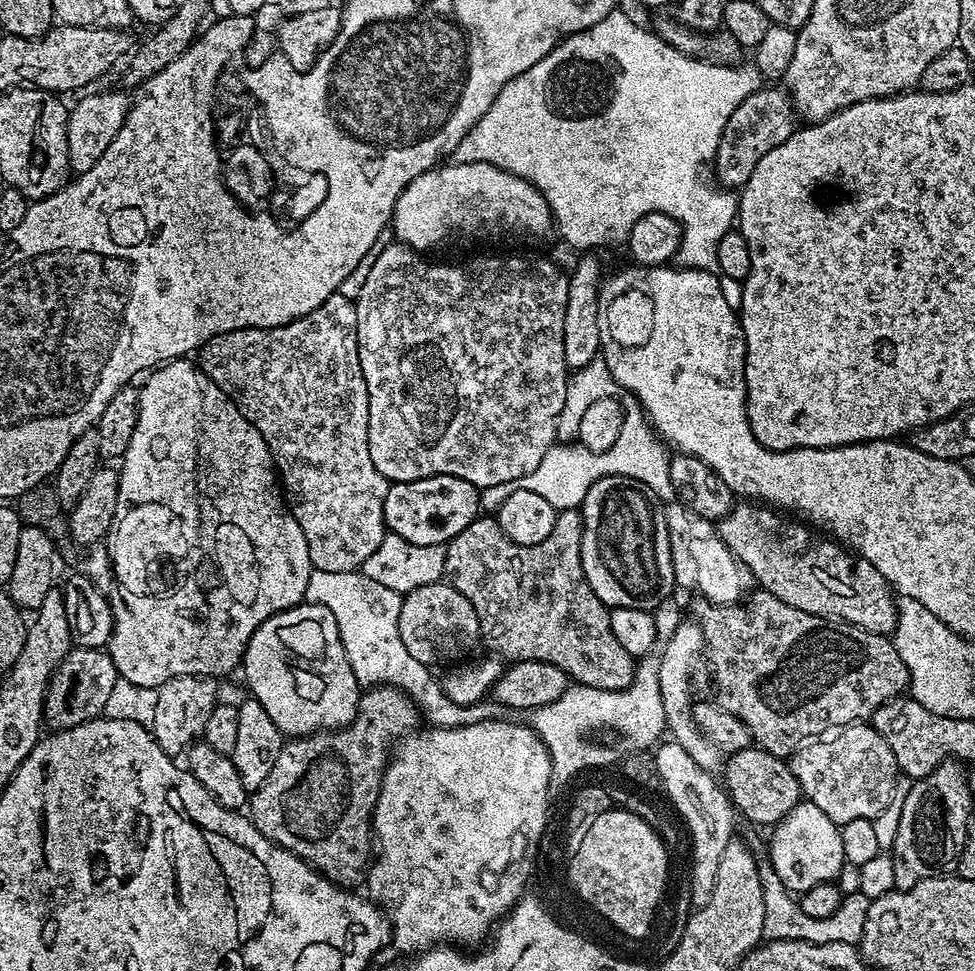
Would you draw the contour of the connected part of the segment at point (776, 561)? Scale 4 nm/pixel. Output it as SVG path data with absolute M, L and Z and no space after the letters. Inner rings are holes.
M740 502L718 524L722 542L731 550L737 561L740 559L748 567L749 574L769 592L768 596L773 601L792 600L796 608L808 608L808 612L824 612L824 616L848 616L848 621L853 625L860 622L864 612L872 611L871 631L875 635L888 636L897 631L898 604L890 593L889 585L883 579L876 578L867 596L864 593L863 582L856 577L856 568L852 565L853 557L851 555L845 554L835 543L823 544L822 541L815 540L807 532L809 529L803 523L800 523L801 525L791 524L790 521L783 520L782 517L775 516L775 514L780 515L771 507L761 506L756 502Z

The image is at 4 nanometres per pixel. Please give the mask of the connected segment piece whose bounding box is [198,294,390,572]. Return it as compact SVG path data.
M337 294L331 296L330 298L326 298L326 302L322 302L322 306L318 306L310 314L300 316L298 319L292 320L288 324L278 326L277 328L243 328L242 330L234 330L233 332L227 332L226 334L218 334L214 339L208 341L203 348L199 349L198 352L198 357L200 356L200 360L198 359L198 364L202 371L204 371L206 375L209 376L215 382L215 384L218 385L218 387L220 387L221 390L231 395L232 399L244 409L248 419L256 425L257 430L259 430L259 432L261 432L261 434L268 439L268 448L272 451L274 463L278 469L278 475L282 481L282 488L286 493L287 503L291 505L292 516L294 519L296 519L296 521L299 522L299 524L302 526L302 530L306 534L306 540L310 546L312 567L318 572L354 572L360 570L366 560L370 558L370 556L374 554L376 550L378 550L378 546L383 542L383 538L386 533L386 525L384 523L384 503L386 502L386 494L388 493L388 489L390 487L390 481L388 481L388 479L386 479L382 473L380 473L378 466L374 466L374 458L370 458L370 442L368 441L368 383L364 377L364 370L362 368L362 362L360 361L360 325L362 323L362 316L358 311L358 308L356 312L355 306L352 305L351 298L344 295L345 294Z

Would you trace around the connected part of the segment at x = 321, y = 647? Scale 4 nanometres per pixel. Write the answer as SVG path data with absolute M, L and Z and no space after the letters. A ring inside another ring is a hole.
M301 602L272 616L250 638L244 651L242 673L248 679L251 695L270 714L280 731L292 738L303 738L325 730L348 727L360 708L362 686L356 681L354 670L348 661L344 643L334 622L334 614L326 606Z

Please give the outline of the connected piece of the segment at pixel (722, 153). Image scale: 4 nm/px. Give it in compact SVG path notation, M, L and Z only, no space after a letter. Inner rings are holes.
M762 86L758 91L751 92L746 99L738 106L738 110L734 110L734 114L730 114L730 122L726 122L726 126L722 130L722 138L718 142L718 150L716 153L716 177L721 185L725 184L725 189L739 190L743 188L744 183L750 178L750 174L754 170L754 166L758 166L758 162L762 162L762 158L766 154L770 154L770 150L774 150L774 146L782 146L782 142L786 142L786 138L790 138L794 131L794 123L792 124L792 116L794 117L794 105L785 89L780 86Z

